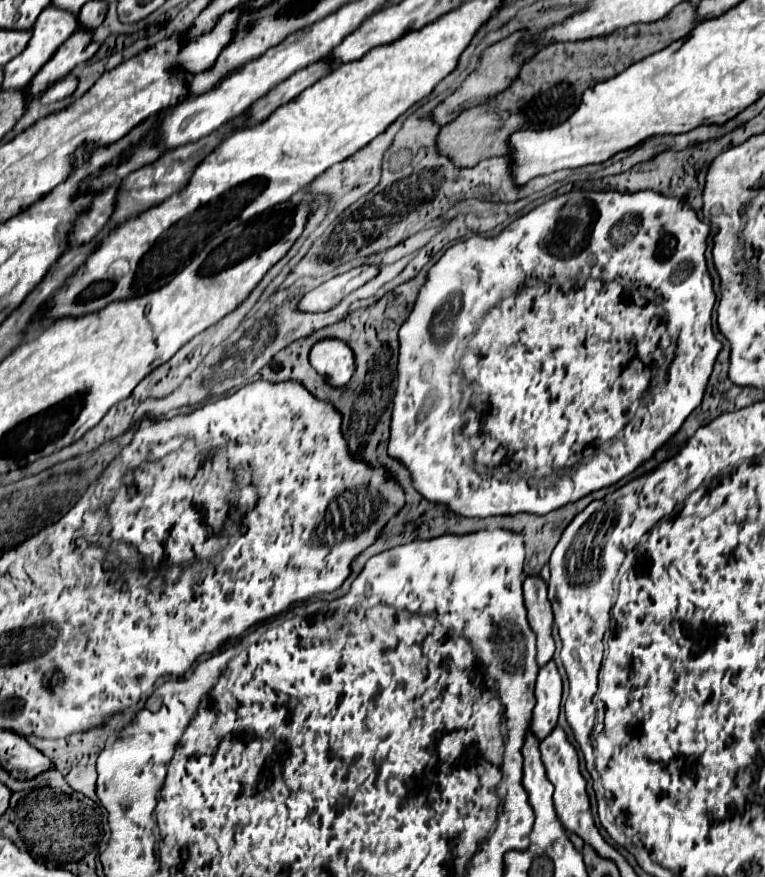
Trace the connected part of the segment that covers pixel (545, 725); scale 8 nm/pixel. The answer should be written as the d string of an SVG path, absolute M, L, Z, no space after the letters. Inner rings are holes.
M555 661L543 665L537 675L537 685L535 685L535 711L531 719L531 731L543 739L545 735L551 733L551 727L557 725L559 717L559 707L561 707L561 675L557 671Z

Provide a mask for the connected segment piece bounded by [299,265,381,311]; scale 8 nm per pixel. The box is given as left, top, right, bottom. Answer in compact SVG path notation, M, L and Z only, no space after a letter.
M379 265L353 267L351 271L337 275L333 279L325 281L323 285L319 285L317 289L309 291L307 297L301 299L299 307L303 311L327 311L333 305L337 305L343 297L347 297L349 293L353 293L355 289L359 289L361 285L365 285L367 281L377 277L379 271L381 271Z

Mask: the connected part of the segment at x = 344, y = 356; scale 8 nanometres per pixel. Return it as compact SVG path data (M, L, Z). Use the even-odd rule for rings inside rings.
M321 339L311 347L309 353L311 365L323 375L331 385L345 385L355 369L353 351L341 339Z

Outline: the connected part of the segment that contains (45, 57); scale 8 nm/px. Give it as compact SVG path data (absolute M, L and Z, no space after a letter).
M49 5L47 9L41 11L41 15L37 17L37 23L33 25L33 35L31 41L27 43L25 51L21 55L17 55L15 59L11 59L5 67L3 67L3 91L21 91L27 87L27 83L33 79L33 75L53 57L53 53L57 51L57 47L77 29L77 13L69 13L69 11L61 11L55 5Z

